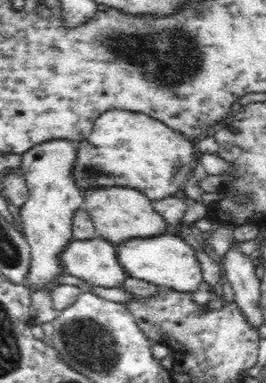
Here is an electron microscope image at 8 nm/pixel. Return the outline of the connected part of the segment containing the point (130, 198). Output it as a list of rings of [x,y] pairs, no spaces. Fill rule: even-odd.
[[[92,187],[83,195],[86,210],[92,219],[94,228],[104,239],[114,245],[129,239],[151,238],[165,233],[167,223],[153,207],[153,201],[144,192],[136,188]]]

